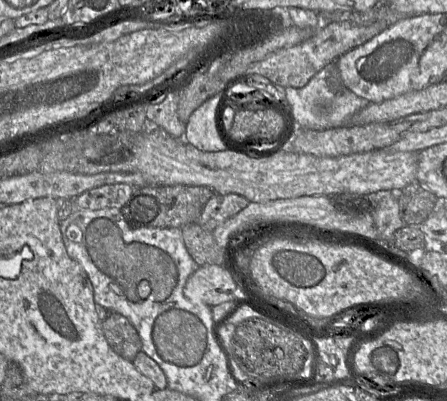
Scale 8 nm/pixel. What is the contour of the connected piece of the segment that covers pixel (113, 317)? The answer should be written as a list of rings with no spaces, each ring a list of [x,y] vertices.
[[[113,312],[101,322],[101,326],[111,349],[123,359],[133,361],[141,351],[142,343],[131,322],[123,315]]]

